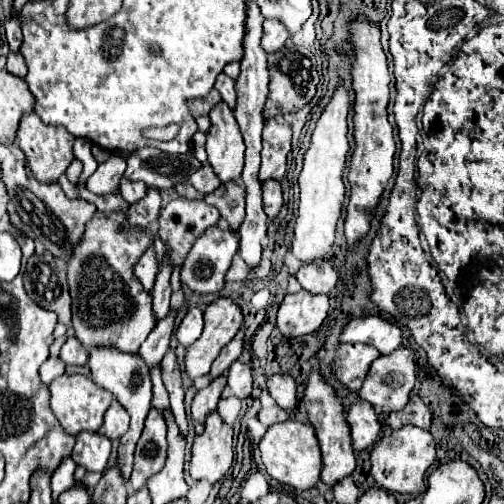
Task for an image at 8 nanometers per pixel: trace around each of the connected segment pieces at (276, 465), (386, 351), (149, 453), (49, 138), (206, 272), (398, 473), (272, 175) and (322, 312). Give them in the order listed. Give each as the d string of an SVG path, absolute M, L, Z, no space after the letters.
M288 419L284 423L272 425L260 441L260 453L262 453L262 463L266 467L266 473L272 479L276 479L284 485L290 485L296 491L314 489L320 483L322 453L318 447L316 431L310 423L300 423L300 421Z
M360 317L344 327L340 343L374 345L382 355L389 355L402 345L402 331L380 317Z
M150 409L140 441L134 451L134 469L132 469L132 487L140 489L144 483L164 467L167 459L167 425L157 409Z
M30 113L30 115L24 115L20 121L16 143L24 151L28 165L40 183L58 183L58 177L74 161L74 153L72 153L74 139L76 137L72 133L64 131L64 127L46 125L46 123L42 123L42 119L36 113Z
M210 227L192 247L192 251L188 253L182 271L180 271L180 279L184 285L188 285L192 291L202 293L202 295L214 295L218 291L224 289L224 275L232 263L232 257L238 251L238 239L236 233L226 229L226 227Z
M404 425L390 435L384 435L372 449L372 477L390 493L424 493L424 475L436 463L436 443L430 431L416 425Z
M284 117L266 119L262 131L262 167L258 171L260 181L280 181L286 173L286 161L290 151L292 125Z
M298 291L286 295L280 309L276 327L284 337L302 337L314 333L328 315L328 295L310 295Z

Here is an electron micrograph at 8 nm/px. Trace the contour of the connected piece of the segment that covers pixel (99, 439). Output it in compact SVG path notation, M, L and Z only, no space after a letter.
M78 433L70 457L88 471L104 471L110 457L110 439L98 433Z

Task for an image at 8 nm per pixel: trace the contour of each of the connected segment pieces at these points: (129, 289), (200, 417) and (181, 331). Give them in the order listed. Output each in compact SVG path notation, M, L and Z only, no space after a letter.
M96 211L96 215L92 217L92 221L84 231L84 243L76 247L76 255L72 255L72 263L68 263L68 283L72 297L72 327L80 343L84 343L84 347L114 345L114 349L122 353L136 355L156 321L152 319L152 297L142 287L140 279L134 275L132 265L152 245L152 237L144 229L128 227L124 219L126 215Z
M220 375L220 377L212 379L208 387L204 387L196 393L196 397L192 401L192 419L194 419L196 433L204 431L204 419L210 411L216 409L224 387L226 387L226 375Z
M190 307L188 313L184 315L184 319L178 325L176 331L176 339L184 345L190 347L202 333L202 309L198 307Z

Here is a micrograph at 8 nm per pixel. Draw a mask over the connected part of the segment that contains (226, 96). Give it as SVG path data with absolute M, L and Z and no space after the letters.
M220 73L220 75L216 77L216 83L214 83L214 87L220 91L222 99L224 99L224 101L226 101L230 107L234 107L234 103L236 103L234 79L232 79L232 77L228 77L226 73Z

